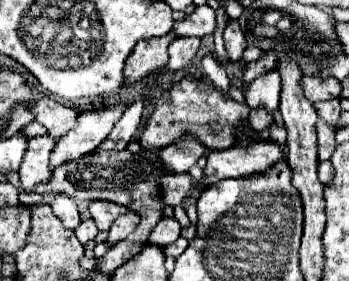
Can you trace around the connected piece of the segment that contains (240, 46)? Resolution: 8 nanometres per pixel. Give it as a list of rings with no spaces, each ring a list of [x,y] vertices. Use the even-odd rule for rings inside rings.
[[[238,21],[228,23],[228,27],[224,31],[224,43],[226,43],[226,53],[228,53],[230,61],[232,63],[240,61],[244,51],[246,51],[246,47],[248,47],[248,43],[246,43],[246,37],[244,37]]]

